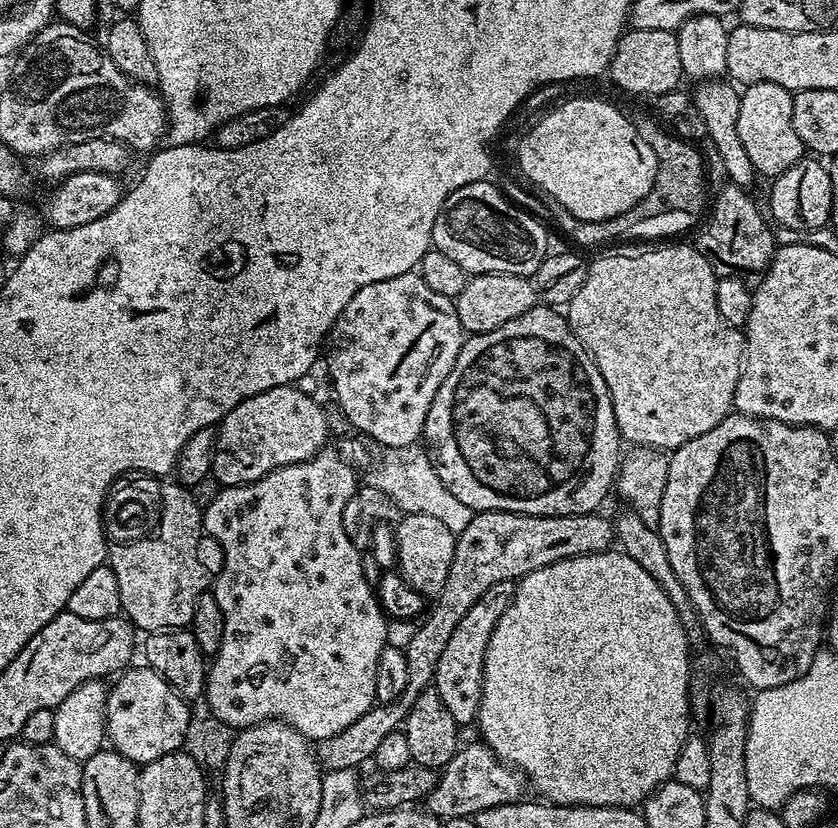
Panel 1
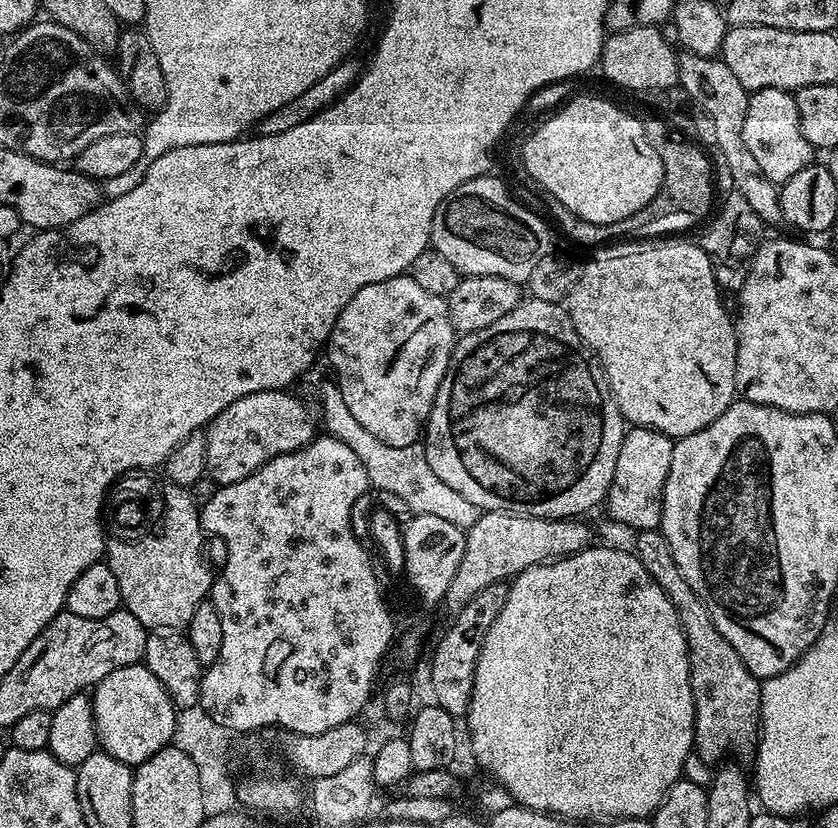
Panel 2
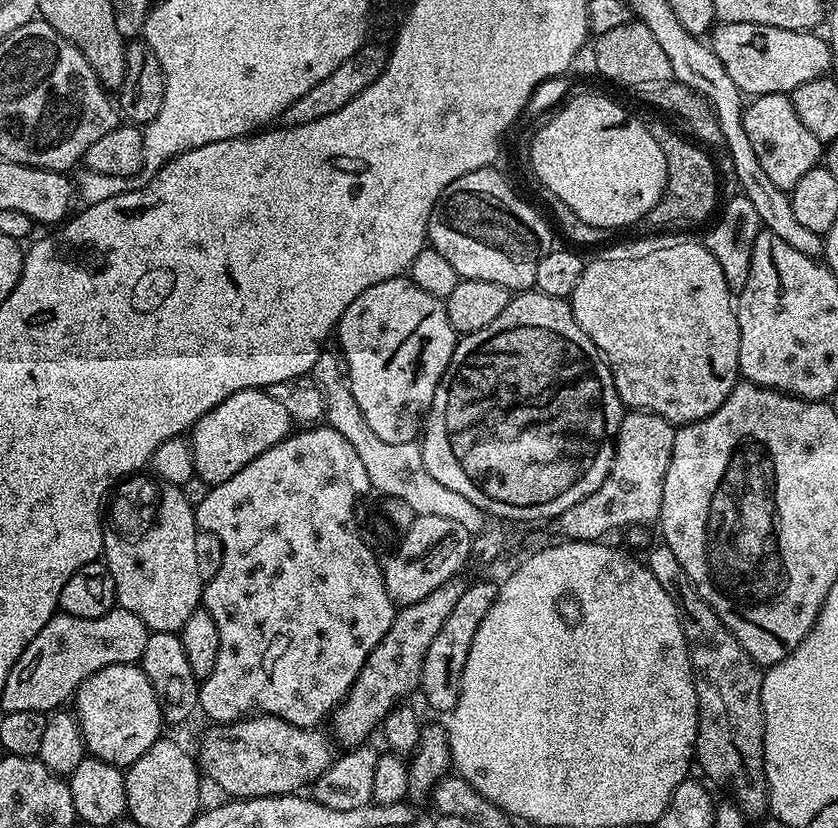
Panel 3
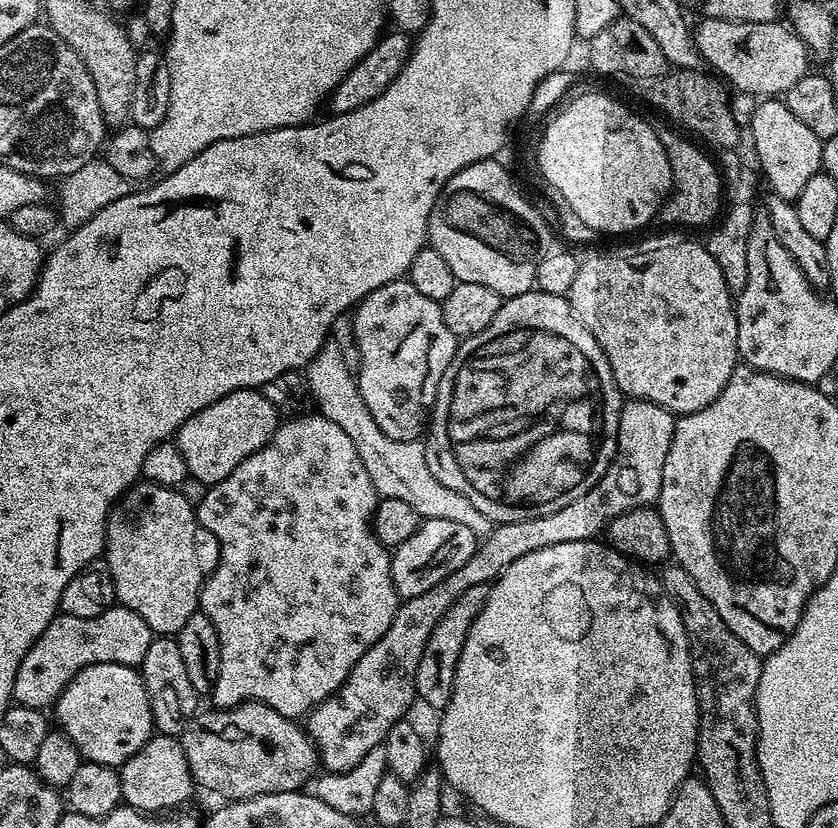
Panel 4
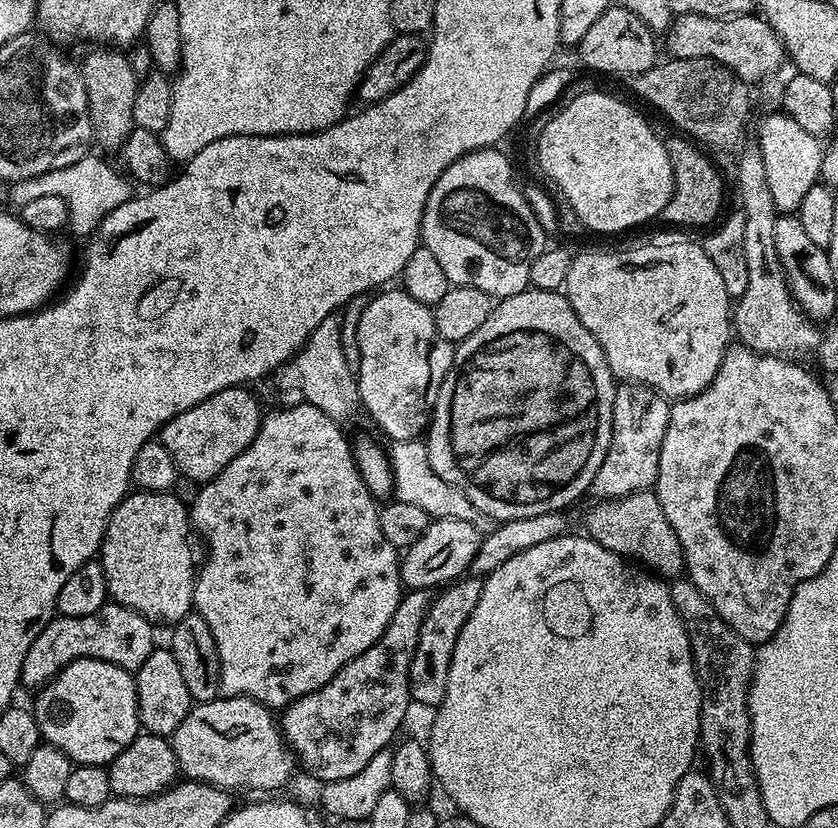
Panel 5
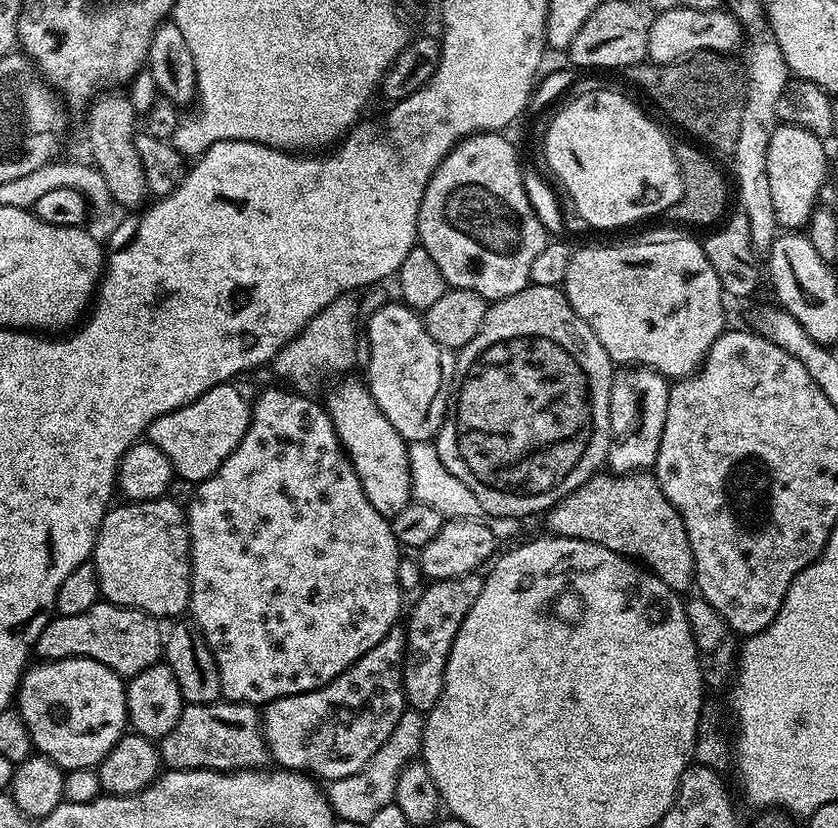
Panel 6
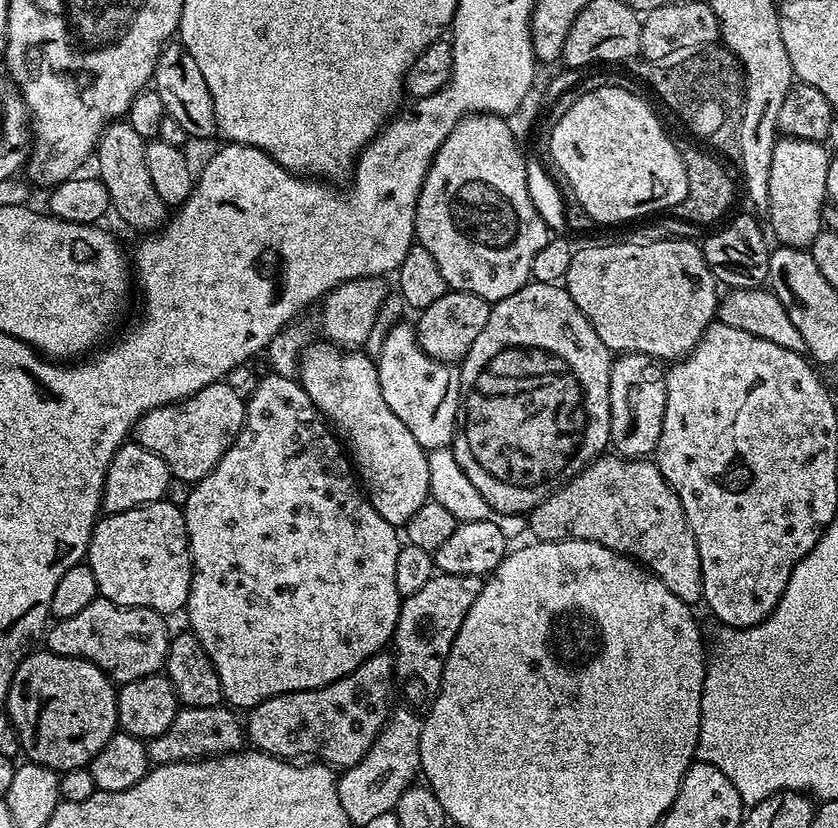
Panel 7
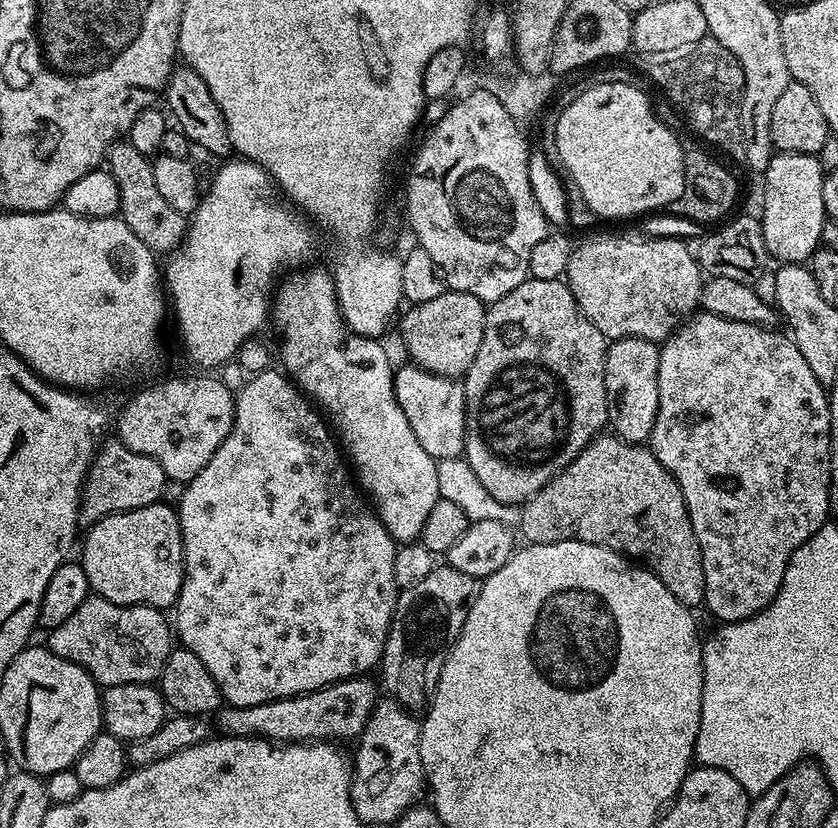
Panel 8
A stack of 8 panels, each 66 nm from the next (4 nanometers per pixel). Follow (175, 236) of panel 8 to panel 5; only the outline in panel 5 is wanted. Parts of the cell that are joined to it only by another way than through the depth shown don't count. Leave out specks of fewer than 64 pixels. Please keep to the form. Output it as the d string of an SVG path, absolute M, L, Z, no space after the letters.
M92 46L89 48L92 49L84 56L82 75L88 95L92 135L97 145L120 150L123 149L126 138L135 125L134 102L138 79L131 69L129 57L119 47Z

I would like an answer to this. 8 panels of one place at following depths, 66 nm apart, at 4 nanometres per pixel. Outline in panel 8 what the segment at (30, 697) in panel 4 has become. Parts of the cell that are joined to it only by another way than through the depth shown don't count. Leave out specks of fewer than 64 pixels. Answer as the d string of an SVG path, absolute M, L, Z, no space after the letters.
M89 594L82 606L78 606L78 610L74 610L74 614L62 622L62 626L51 629L49 636L52 637L46 640L46 644L54 654L85 668L104 688L119 684L150 684L159 681L166 658L174 647L174 632L169 617L167 620L164 616L167 615L159 608L145 604L115 604L103 600L101 596Z

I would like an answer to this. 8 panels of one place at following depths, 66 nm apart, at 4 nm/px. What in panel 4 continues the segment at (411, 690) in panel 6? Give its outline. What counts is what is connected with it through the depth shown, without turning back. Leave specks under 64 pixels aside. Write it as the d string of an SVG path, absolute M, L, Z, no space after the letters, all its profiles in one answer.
M479 584L470 586L446 614L434 626L430 634L430 642L426 642L426 650L422 650L422 662L418 662L416 671L416 694L419 703L429 704L436 710L442 710L452 700L452 691L454 690L454 674L458 666L458 658L462 658L462 646L466 642L466 634L470 634L470 626L474 626L474 618L486 606L489 585Z

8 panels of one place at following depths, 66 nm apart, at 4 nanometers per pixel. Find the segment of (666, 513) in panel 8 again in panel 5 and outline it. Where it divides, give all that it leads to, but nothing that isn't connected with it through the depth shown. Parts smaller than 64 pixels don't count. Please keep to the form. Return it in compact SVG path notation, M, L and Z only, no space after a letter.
M655 491L635 492L624 496L620 500L605 500L593 503L593 508L584 516L584 528L589 540L598 542L606 550L627 558L632 562L639 562L645 569L651 570L660 578L680 578L685 575L684 555L682 546L678 542L678 534L670 526L662 506L658 502Z

